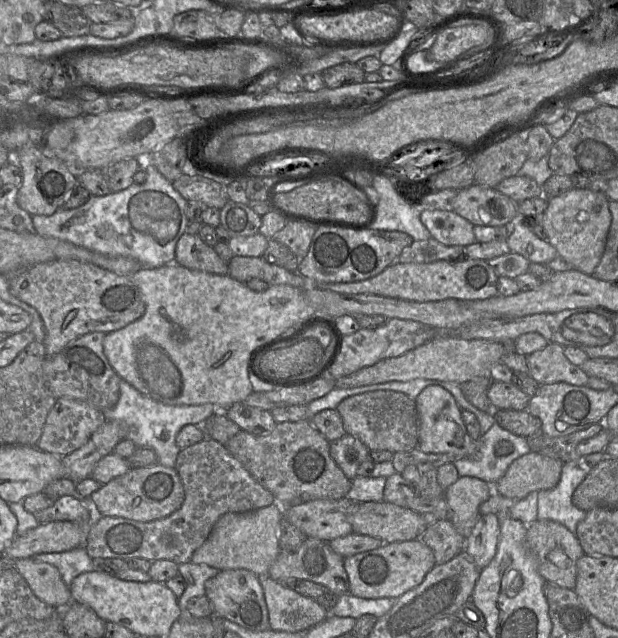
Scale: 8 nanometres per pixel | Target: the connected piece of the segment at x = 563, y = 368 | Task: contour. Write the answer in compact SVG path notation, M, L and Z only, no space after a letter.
M557 343L548 345L526 356L528 372L539 385L559 382L587 386L589 376L572 364L564 354L564 347Z

